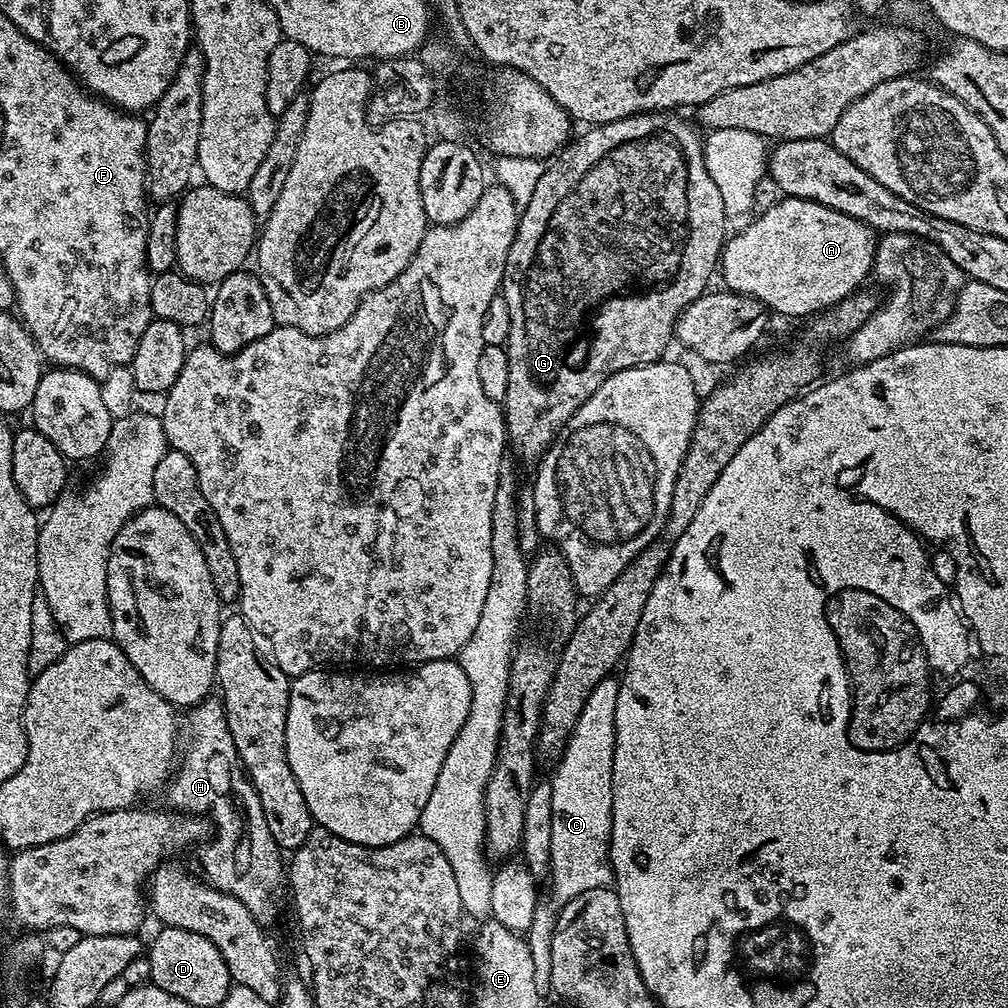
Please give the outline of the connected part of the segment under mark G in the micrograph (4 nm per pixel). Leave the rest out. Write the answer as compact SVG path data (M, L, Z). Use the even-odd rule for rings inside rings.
M646 144L648 148L624 146L612 148L612 152L604 152L604 160L600 160L600 169L592 172L592 176L584 176L580 184L576 184L576 192L572 196L564 196L552 204L540 204L540 192L534 192L532 201L523 205L520 224L516 227L516 241L508 255L506 279L502 285L502 295L510 306L510 322L512 329L508 335L508 357L510 358L510 386L506 386L506 398L502 401L506 440L516 451L515 459L539 461L544 453L552 447L554 441L565 431L568 419L586 403L615 372L627 368L635 368L637 364L654 364L665 355L668 343L674 340L674 329L680 315L709 287L708 279L712 271L717 271L723 253L726 238L720 234L720 201L716 200L718 186L712 188L684 188L684 174L679 156L670 144ZM708 192L708 200L688 200L688 196L704 196Z

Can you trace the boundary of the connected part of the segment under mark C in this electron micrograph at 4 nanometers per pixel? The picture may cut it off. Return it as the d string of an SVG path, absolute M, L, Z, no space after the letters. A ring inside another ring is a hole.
M620 680L598 682L570 734L564 753L555 765L552 782L554 830L550 830L552 892L567 902L586 890L607 888L613 883L612 855L612 771L614 770L614 710Z

